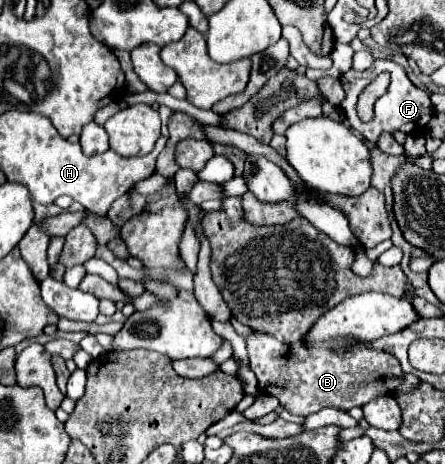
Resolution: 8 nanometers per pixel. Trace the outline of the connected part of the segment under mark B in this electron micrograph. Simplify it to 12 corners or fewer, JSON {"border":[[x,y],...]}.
{"border":[[358,338],[244,340],[260,392],[296,416],[420,384]]}

